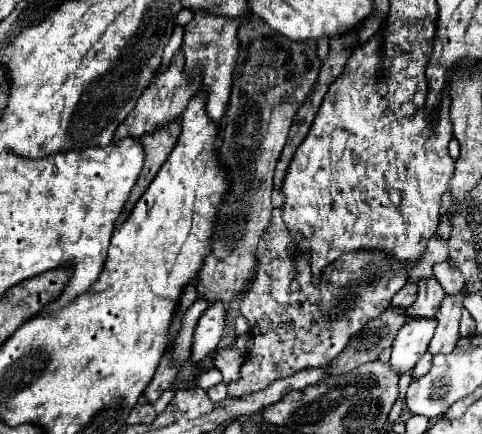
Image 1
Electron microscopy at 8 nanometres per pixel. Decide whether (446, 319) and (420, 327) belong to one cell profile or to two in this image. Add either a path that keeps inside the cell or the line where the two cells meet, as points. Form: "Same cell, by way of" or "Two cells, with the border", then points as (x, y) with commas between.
Two cells, with the border (428, 351), (428, 345), (430, 344), (430, 341), (433, 339), (437, 327), (437, 321), (435, 319)

